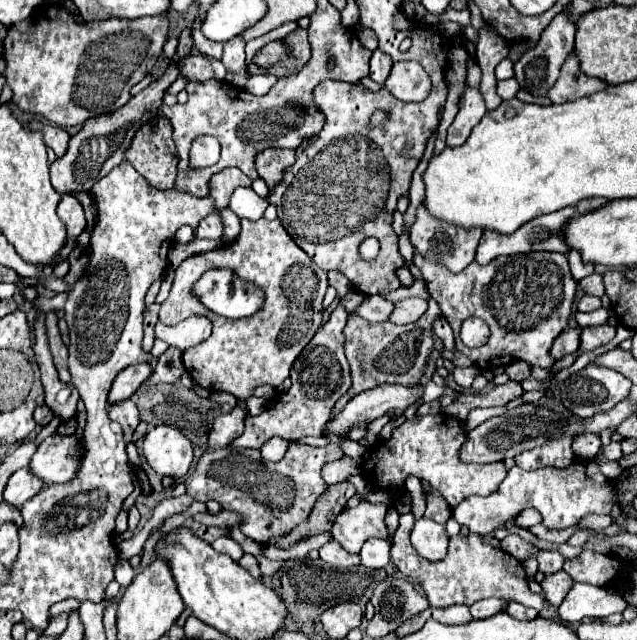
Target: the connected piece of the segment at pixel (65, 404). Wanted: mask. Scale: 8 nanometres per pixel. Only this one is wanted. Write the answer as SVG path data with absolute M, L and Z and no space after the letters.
M38 315L36 319L36 331L34 331L34 353L36 353L36 363L40 367L40 379L46 391L46 405L62 417L62 421L68 421L70 417L76 415L76 403L80 399L78 391L68 383L62 383L58 379L56 367L52 363L52 355L48 349L48 339L46 339L46 329L44 329L44 315Z

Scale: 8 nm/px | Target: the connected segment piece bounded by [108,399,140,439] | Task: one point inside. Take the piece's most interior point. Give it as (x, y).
(125, 412)

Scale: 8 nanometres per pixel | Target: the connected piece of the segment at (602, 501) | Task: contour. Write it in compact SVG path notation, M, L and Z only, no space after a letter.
M593 461L576 462L568 469L540 467L536 471L522 471L518 467L512 467L496 493L488 497L468 497L456 509L452 509L452 517L460 525L466 525L470 533L486 535L504 525L506 519L516 517L522 509L532 505L544 517L544 525L548 529L566 529L576 525L582 517L590 513L608 513L608 505L612 505L612 495L616 495L614 483L610 483L599 472L597 464Z

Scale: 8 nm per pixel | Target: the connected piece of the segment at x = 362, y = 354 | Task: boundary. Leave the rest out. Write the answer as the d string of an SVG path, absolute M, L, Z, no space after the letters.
M428 299L428 311L420 321L414 321L410 325L394 325L390 321L384 323L368 323L366 319L360 319L356 315L350 315L348 325L344 329L346 335L346 359L350 363L352 371L352 387L348 393L344 393L334 409L342 411L344 405L358 393L372 389L382 383L398 383L406 387L420 385L420 379L424 375L426 361L432 353L432 323L442 315L436 301Z

